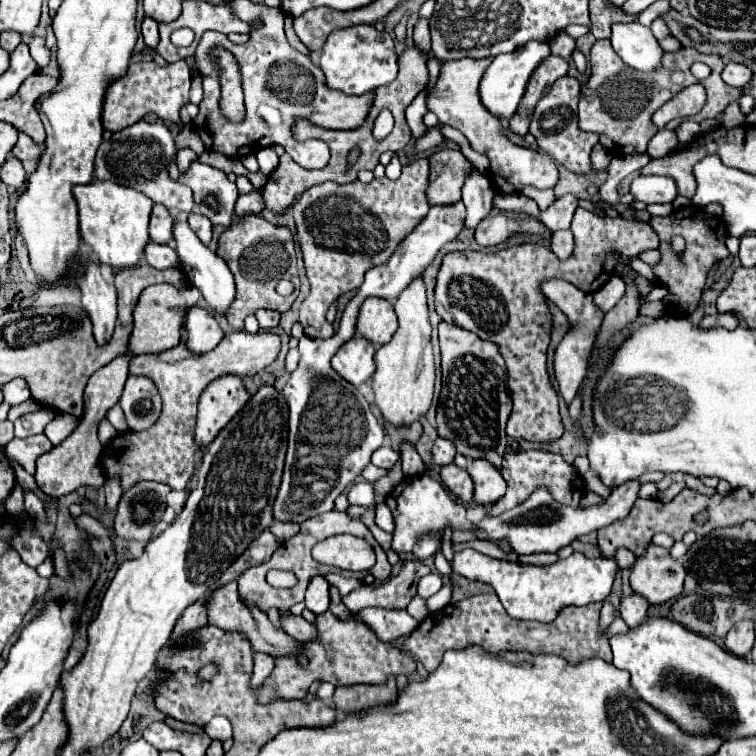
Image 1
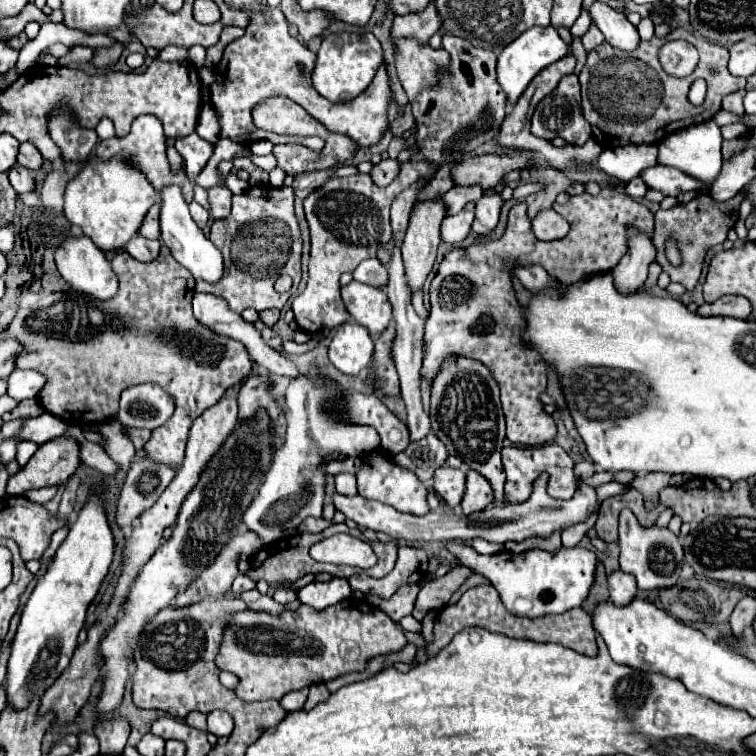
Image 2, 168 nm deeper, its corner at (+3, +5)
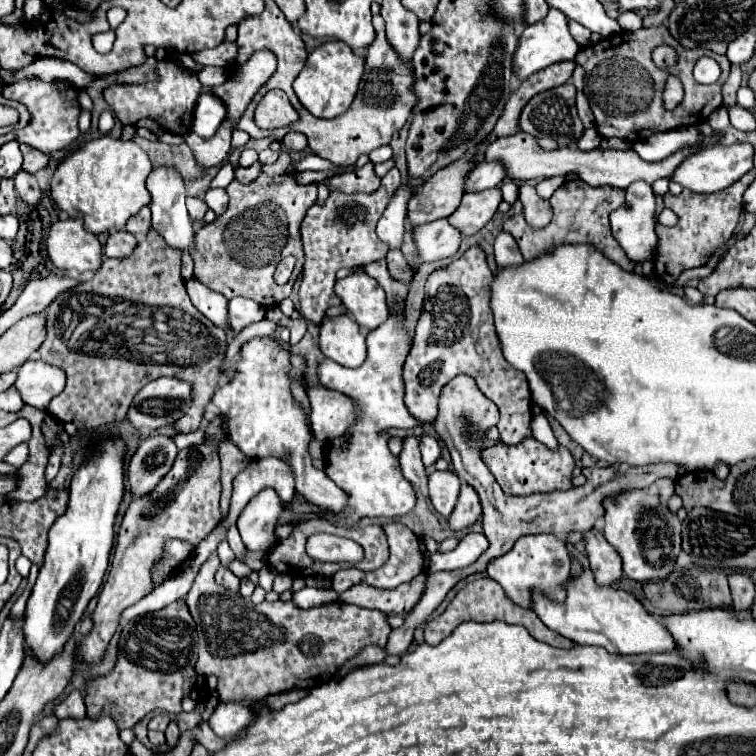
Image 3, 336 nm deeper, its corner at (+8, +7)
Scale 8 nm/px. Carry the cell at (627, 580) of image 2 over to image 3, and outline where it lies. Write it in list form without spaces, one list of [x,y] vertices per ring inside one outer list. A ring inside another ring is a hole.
[[[593,528],[591,532],[585,534],[585,542],[587,542],[585,548],[595,582],[601,586],[611,586],[619,582],[623,576],[621,558],[615,552],[615,548],[605,540],[605,536]]]

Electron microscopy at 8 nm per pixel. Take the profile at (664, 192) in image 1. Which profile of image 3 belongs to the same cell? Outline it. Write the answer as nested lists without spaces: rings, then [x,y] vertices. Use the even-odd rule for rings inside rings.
[[[733,144],[733,146],[709,146],[705,150],[699,150],[697,154],[687,156],[673,176],[671,182],[681,184],[683,188],[691,192],[719,192],[733,182],[737,182],[743,174],[747,174],[753,168],[753,146],[749,144]]]

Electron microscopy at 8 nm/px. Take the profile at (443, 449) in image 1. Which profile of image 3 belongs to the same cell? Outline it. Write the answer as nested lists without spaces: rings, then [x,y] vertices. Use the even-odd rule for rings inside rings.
[[[423,436],[421,438],[421,456],[423,456],[425,468],[433,466],[437,462],[437,458],[441,456],[441,448],[439,448],[439,444],[433,436]]]

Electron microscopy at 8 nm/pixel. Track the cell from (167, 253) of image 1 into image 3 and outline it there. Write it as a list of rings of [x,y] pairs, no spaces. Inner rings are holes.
[[[113,232],[105,244],[105,256],[123,258],[133,254],[133,246],[137,246],[137,238],[129,232]]]

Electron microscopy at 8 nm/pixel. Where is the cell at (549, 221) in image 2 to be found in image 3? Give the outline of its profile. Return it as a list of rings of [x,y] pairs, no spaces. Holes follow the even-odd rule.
[[[523,184],[519,188],[519,200],[523,202],[525,220],[531,224],[531,228],[539,230],[539,228],[545,228],[551,222],[553,212],[551,212],[549,202],[541,200],[531,184]]]

